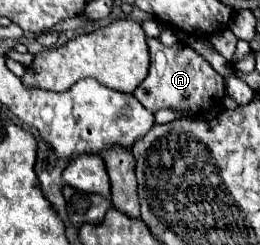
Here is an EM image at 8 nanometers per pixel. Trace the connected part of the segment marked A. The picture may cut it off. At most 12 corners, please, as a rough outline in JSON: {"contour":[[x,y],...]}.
{"contour":[[148,39],[146,109],[204,113],[224,77],[190,45]]}

